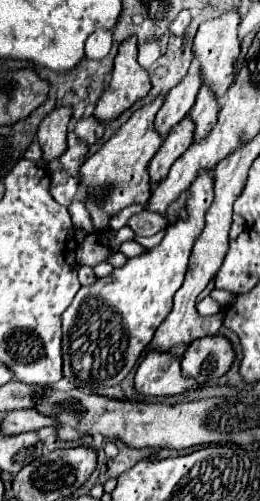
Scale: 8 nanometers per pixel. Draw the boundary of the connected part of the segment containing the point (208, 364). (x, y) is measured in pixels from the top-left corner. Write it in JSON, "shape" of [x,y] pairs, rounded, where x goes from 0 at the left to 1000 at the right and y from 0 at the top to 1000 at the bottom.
{"shape":[[[831,667],[769,675],[723,691],[700,715],[700,743],[708,750],[754,758],[754,766],[792,766],[862,750],[892,723],[892,687],[862,671]]]}

